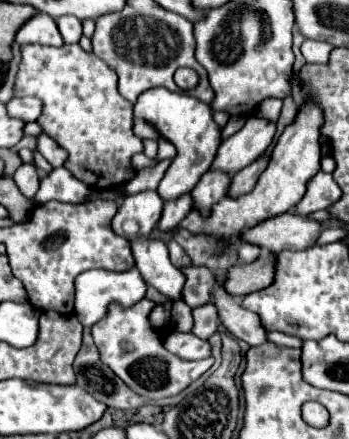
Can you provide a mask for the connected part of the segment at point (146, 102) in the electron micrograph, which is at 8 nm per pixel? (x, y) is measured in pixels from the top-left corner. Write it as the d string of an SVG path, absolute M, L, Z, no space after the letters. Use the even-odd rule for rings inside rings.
M151 88L137 98L135 118L149 122L163 138L173 142L177 148L177 156L173 158L171 166L167 168L163 180L157 186L157 194L163 198L163 202L175 200L191 192L191 188L199 182L199 178L209 170L211 160L215 158L215 152L221 144L221 130L213 122L211 108L183 92L171 92L167 88Z

